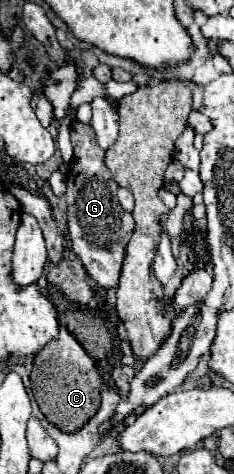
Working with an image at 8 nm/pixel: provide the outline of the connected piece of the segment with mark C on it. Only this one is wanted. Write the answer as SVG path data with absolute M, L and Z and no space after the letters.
M63 327L59 329L59 337L49 341L35 355L31 385L41 413L59 429L65 429L65 431L79 429L89 417L93 417L93 413L97 411L97 405L101 403L101 397L99 397L101 377L97 373L95 363L85 353L85 349L75 341L75 337Z

